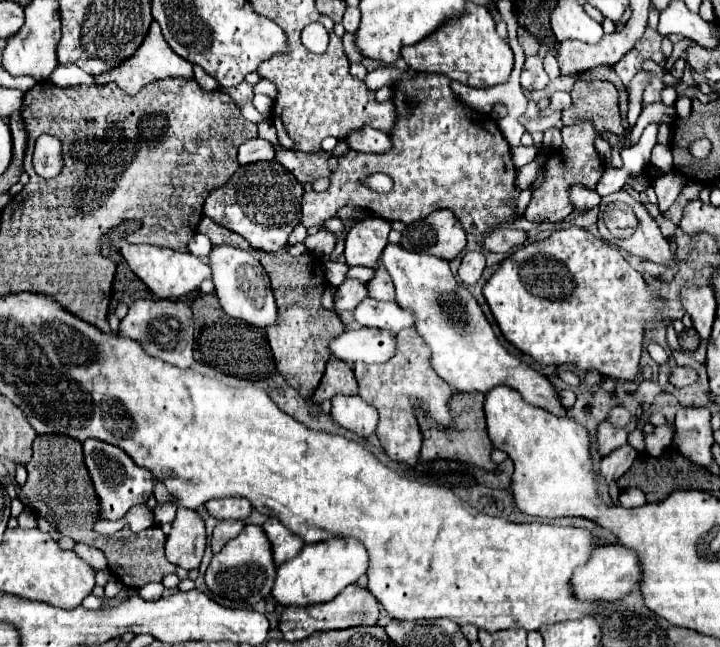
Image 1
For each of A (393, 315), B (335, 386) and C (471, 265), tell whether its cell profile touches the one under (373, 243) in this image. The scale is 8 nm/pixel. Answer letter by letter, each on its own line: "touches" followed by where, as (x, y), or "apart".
A: apart
B: apart
C: apart

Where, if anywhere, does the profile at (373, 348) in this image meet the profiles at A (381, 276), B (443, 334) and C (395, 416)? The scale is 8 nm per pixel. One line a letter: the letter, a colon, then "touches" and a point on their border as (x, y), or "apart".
A: apart
B: apart
C: touches (384, 361)

